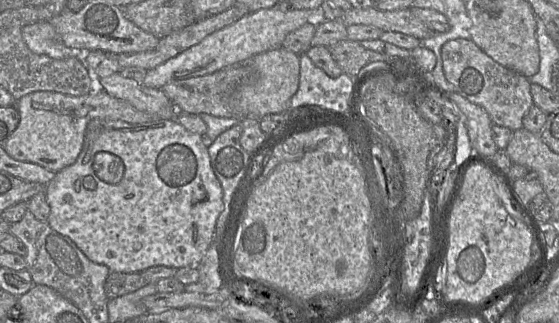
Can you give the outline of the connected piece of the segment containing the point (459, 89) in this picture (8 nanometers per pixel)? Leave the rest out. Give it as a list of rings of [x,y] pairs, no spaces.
[[[468,39],[447,41],[442,46],[441,57],[446,80],[458,94],[484,108],[494,125],[513,132],[523,127],[523,117],[534,105],[527,77],[500,65]]]

